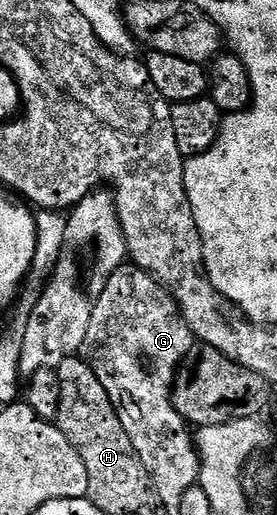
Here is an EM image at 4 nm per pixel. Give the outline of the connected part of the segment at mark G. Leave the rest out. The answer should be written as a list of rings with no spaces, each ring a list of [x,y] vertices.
[[[125,262],[118,270],[114,270],[109,280],[104,281],[104,288],[95,297],[88,328],[82,334],[82,356],[94,370],[98,382],[102,382],[102,386],[106,386],[108,392],[119,394],[128,392],[131,388],[136,392],[141,391],[140,400],[121,399],[116,405],[116,413],[126,434],[130,434],[130,442],[134,442],[138,458],[142,458],[142,462],[149,466],[155,464],[196,466],[200,463],[200,454],[196,450],[190,425],[172,405],[172,385],[176,378],[176,370],[183,364],[193,347],[194,337],[178,302],[149,272],[131,262]]]

